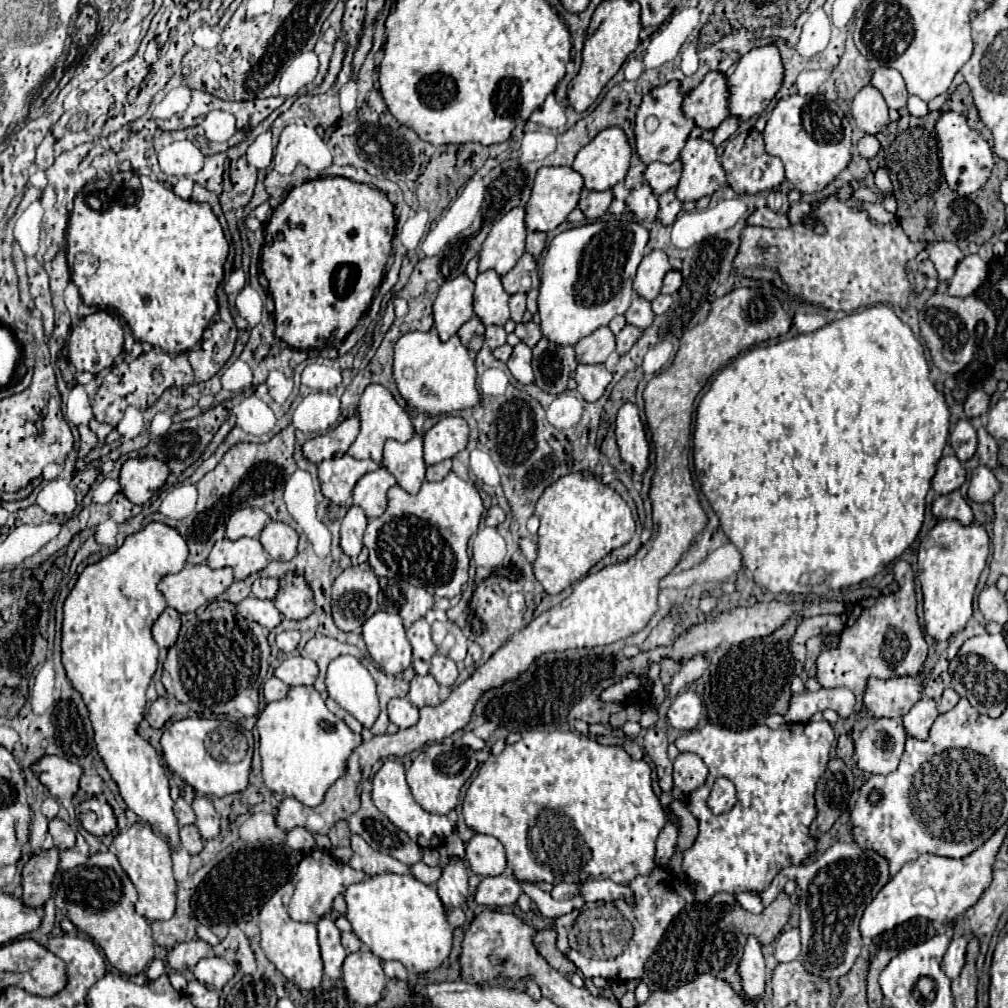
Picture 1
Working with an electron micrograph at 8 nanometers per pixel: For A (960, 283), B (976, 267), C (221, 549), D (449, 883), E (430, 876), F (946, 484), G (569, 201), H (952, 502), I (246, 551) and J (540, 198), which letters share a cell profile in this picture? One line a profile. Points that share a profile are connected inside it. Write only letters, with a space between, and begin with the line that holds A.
A B
C I
D
E
F
G J
H

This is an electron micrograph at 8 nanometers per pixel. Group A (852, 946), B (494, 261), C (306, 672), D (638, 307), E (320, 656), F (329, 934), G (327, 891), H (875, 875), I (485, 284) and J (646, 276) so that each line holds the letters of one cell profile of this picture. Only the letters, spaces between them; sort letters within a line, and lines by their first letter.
A H
B
C
D
E
F
G
I
J

